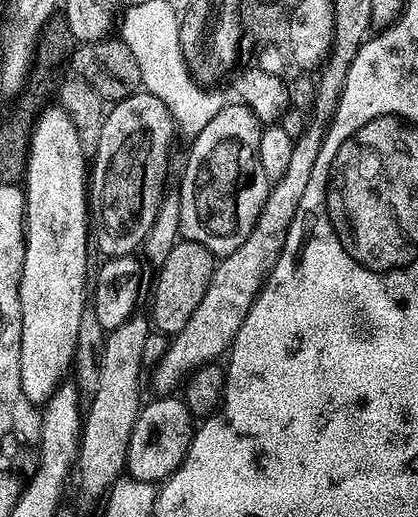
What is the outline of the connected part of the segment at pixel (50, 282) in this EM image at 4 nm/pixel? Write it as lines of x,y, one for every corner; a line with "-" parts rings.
48,104
36,115
36,125
32,128
32,139
28,145
28,166
24,170
22,189
24,192
24,263
20,277
20,307
22,308
22,348
20,349
20,392
37,404
47,402
57,386
61,385
68,364
76,354
76,341
80,338
80,321
86,318
86,299
90,294
90,270
88,274
88,246
90,250
90,211
88,208
88,184
90,162
86,157
86,147
74,120
59,104

